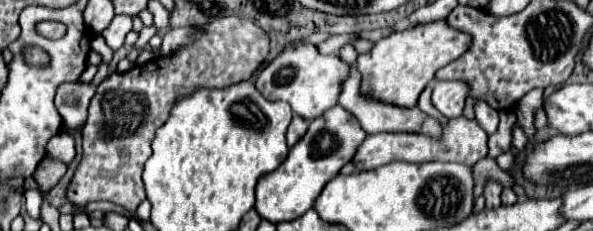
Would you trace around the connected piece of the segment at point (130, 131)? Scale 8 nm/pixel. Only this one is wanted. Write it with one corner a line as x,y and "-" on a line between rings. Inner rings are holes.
220,17
196,29
196,39
168,57
156,57
146,65
136,65
126,73
106,77
90,103
88,121
82,127
84,157
74,173
68,199
76,205
90,201
110,201
134,213
146,199
142,169
150,157
150,143
180,95
196,87
228,87
252,79
254,71
268,55
268,35
258,25
240,17

